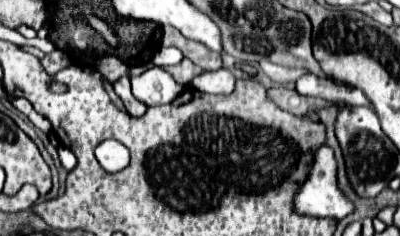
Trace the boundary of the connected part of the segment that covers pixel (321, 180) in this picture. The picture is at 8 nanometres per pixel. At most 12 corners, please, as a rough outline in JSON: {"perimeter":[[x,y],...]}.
{"perimeter":[[322,146],[296,210],[316,218],[356,212],[338,186],[332,148]]}

